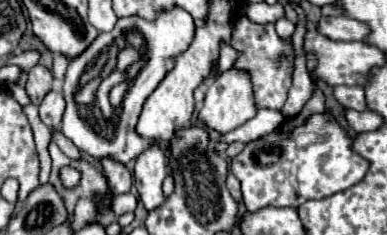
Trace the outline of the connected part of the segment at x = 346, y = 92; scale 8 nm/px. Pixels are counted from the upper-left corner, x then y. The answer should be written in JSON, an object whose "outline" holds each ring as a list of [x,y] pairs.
{"outline":[[[334,87],[334,97],[346,107],[346,109],[356,109],[356,111],[368,111],[366,107],[366,95],[362,87]]]}

